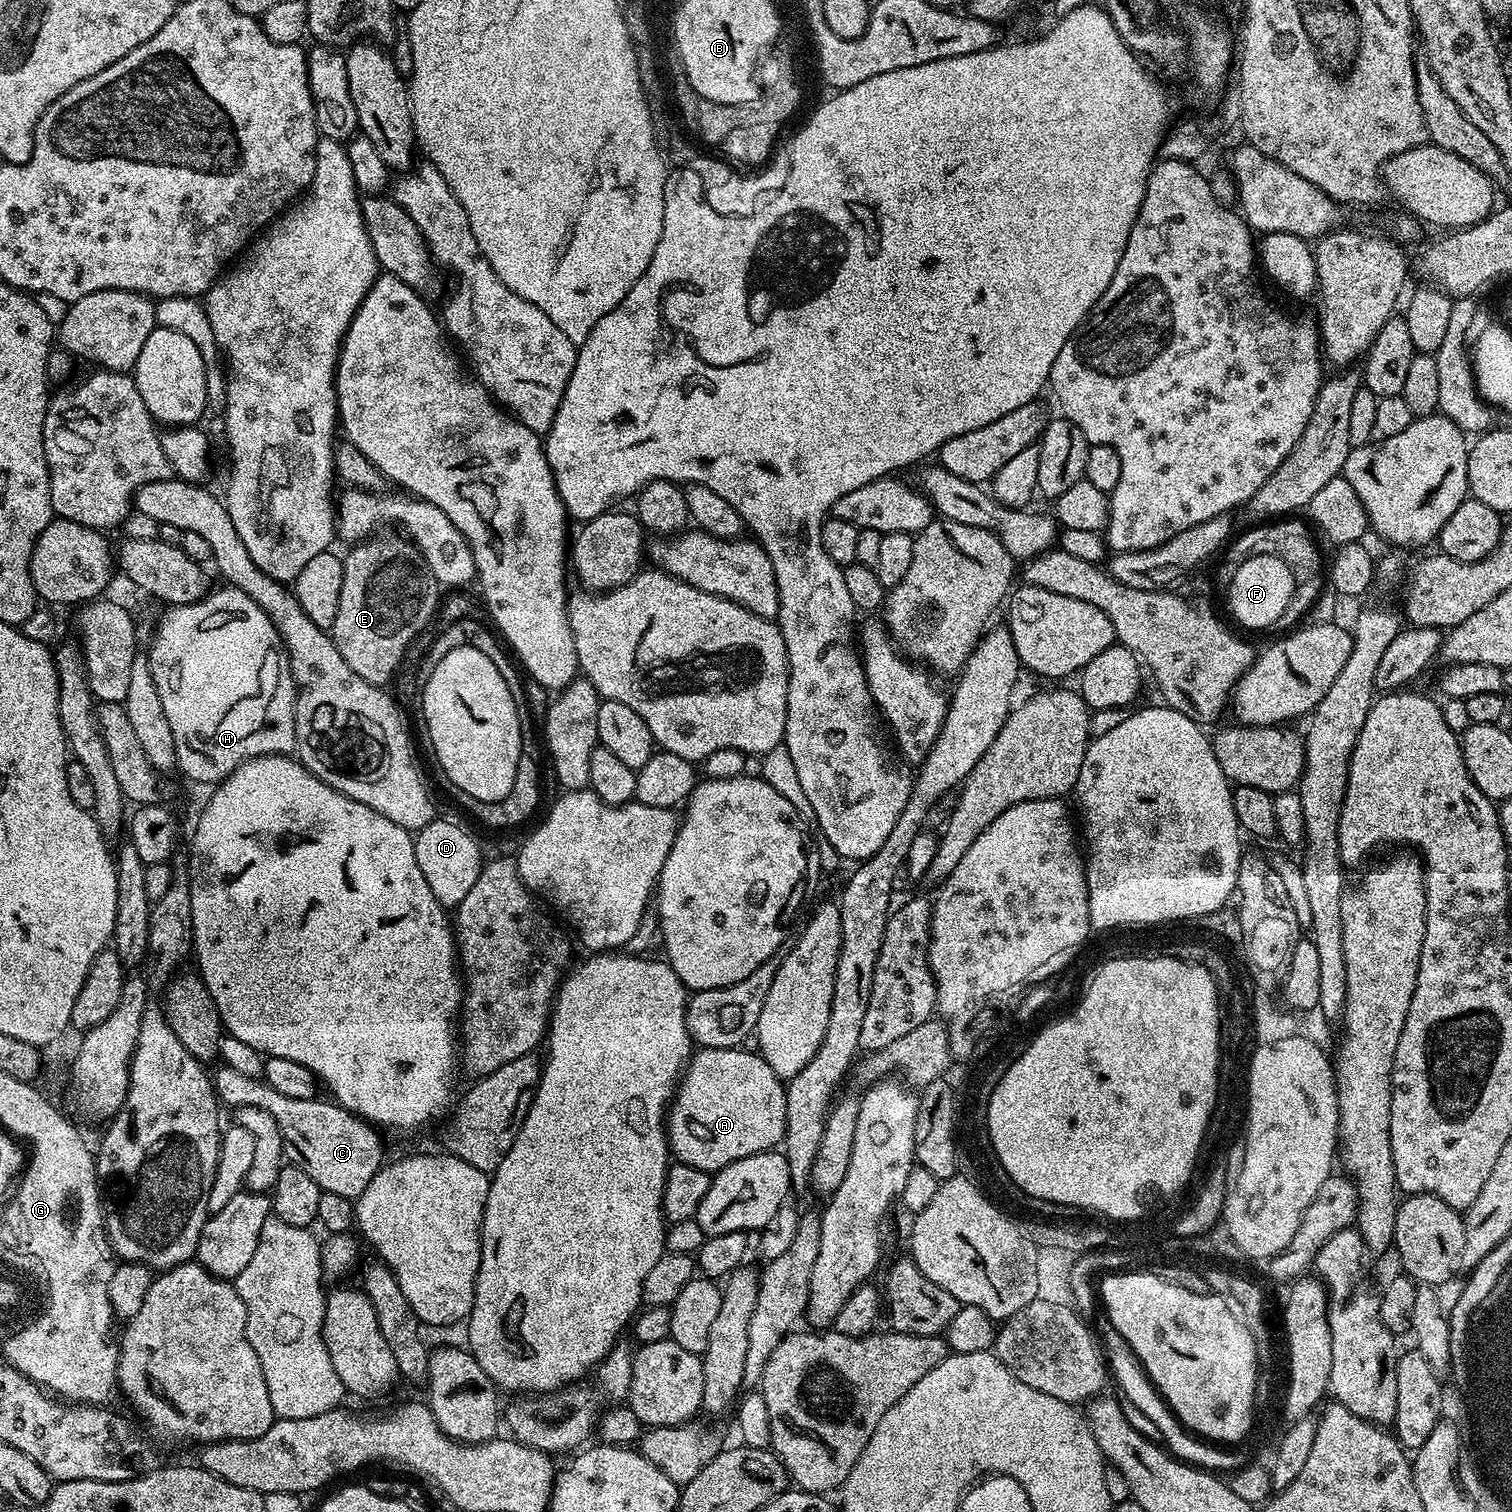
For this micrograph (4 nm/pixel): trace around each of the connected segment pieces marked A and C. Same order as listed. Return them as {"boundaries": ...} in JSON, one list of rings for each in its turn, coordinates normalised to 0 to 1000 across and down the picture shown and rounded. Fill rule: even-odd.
{"boundaries":[[[[491,692],[458,695],[440,735],[442,758],[449,769],[473,776],[488,766],[511,761],[518,755],[521,731],[519,715],[509,708],[502,695],[492,695]]],[[[146,706],[142,709],[142,722],[145,729],[151,730],[153,734],[170,732],[179,737],[186,748],[188,768],[205,776],[205,779],[210,782],[212,788],[226,790],[226,792],[235,795],[239,787],[245,784],[245,779],[250,776],[255,767],[254,759],[251,757],[252,749],[243,741],[229,735],[219,727],[189,726],[174,714],[169,712],[169,714],[156,706]]]]}

